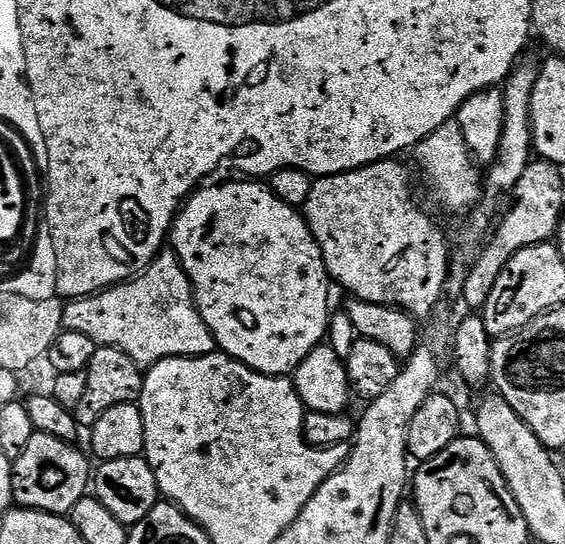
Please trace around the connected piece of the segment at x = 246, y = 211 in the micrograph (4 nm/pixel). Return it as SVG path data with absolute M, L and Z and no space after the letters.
M244 182L248 183L224 183L221 187L204 185L193 191L172 223L170 247L180 258L180 264L184 266L184 271L188 274L196 297L196 308L200 310L206 325L212 330L217 348L223 354L229 355L231 359L246 364L258 373L288 377L295 372L298 365L302 365L302 361L306 361L306 357L314 348L325 342L324 334L328 331L328 287L330 288L328 270L324 264L322 249L318 249L318 241L314 241L303 214L297 208L286 205L286 201L277 197L267 182Z

